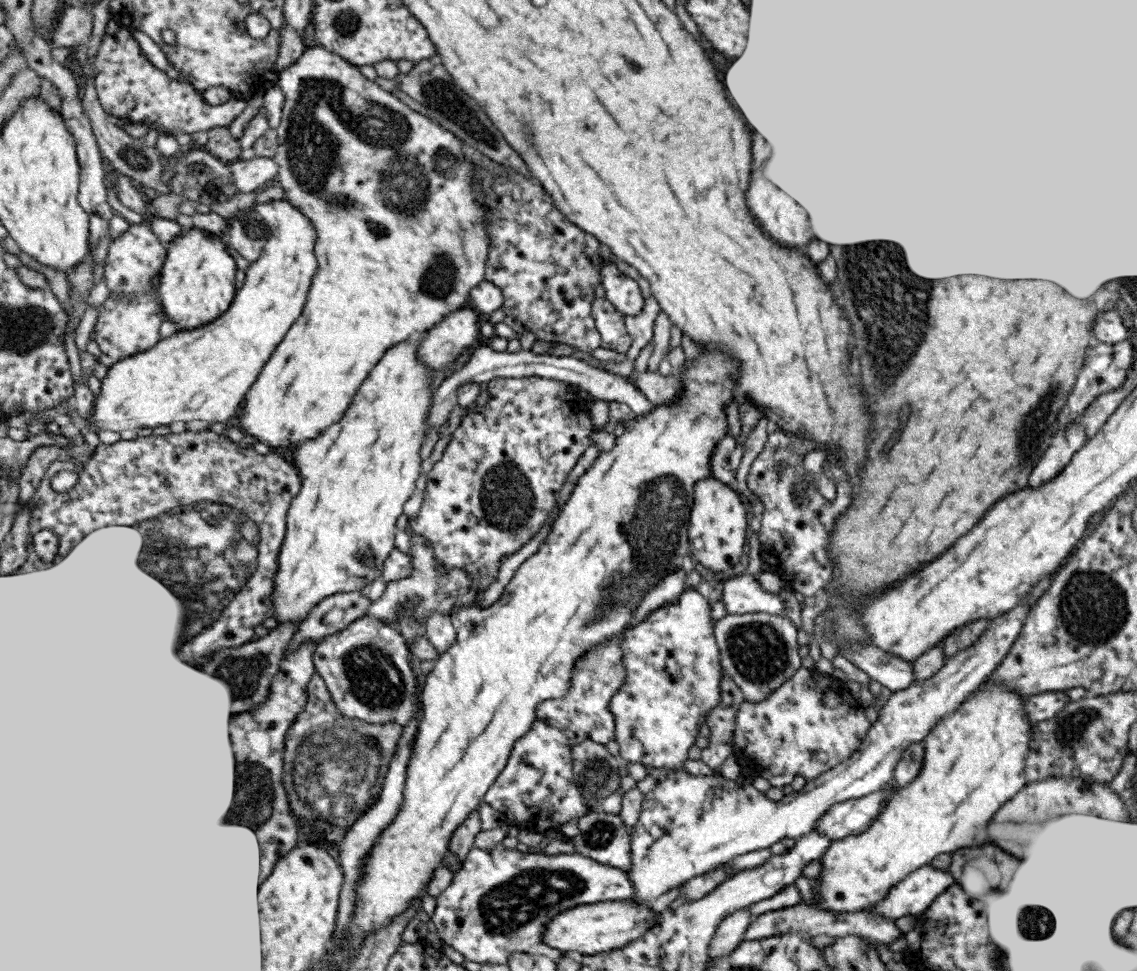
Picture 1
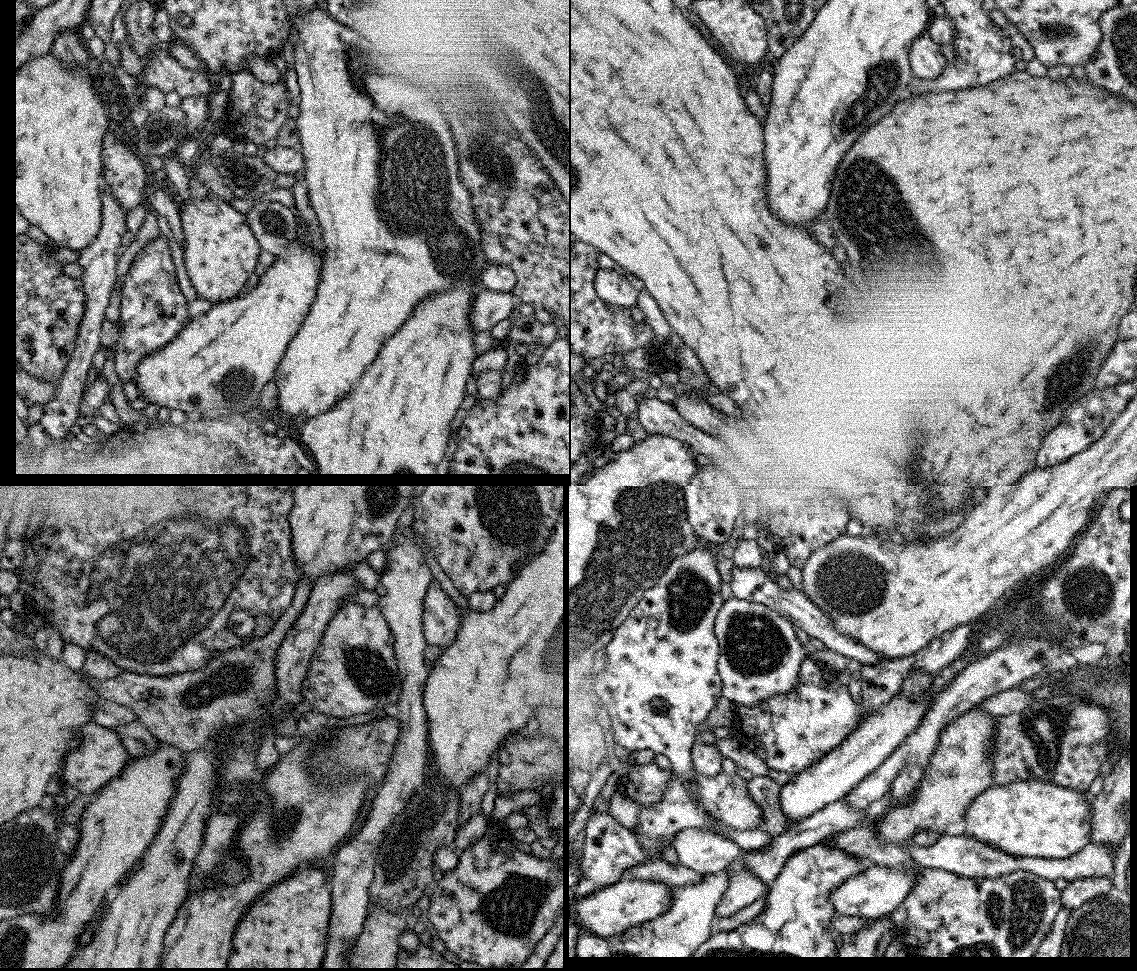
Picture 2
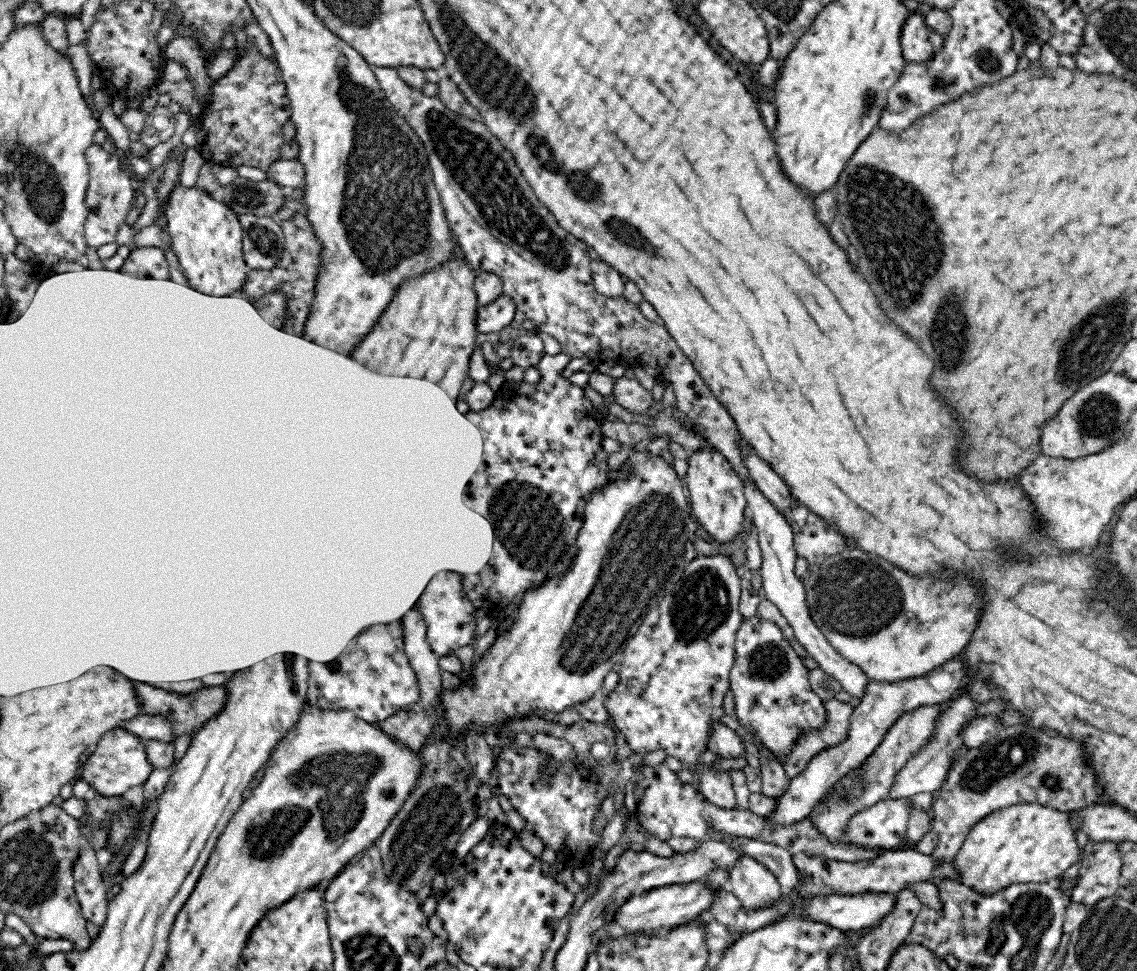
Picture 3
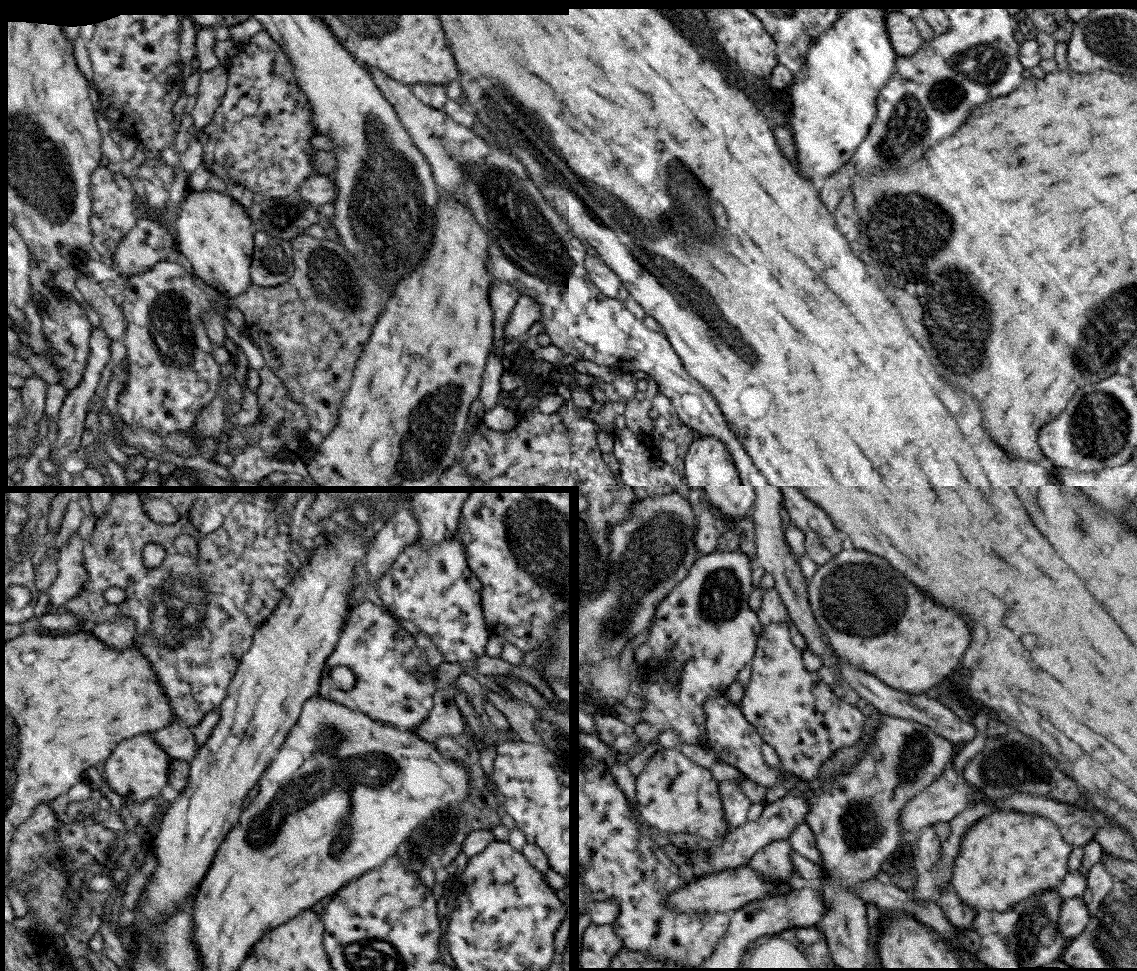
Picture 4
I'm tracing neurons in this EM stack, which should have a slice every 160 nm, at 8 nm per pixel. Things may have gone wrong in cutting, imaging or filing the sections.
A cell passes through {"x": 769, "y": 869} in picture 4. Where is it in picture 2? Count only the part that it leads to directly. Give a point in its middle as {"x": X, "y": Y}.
{"x": 743, "y": 889}

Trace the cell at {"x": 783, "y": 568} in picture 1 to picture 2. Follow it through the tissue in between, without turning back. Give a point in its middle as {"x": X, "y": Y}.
{"x": 801, "y": 517}

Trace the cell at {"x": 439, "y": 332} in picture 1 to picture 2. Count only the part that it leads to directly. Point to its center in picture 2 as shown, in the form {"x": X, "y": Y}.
{"x": 487, "y": 308}

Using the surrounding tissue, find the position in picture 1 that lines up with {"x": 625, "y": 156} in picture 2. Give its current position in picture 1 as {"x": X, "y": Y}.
{"x": 623, "y": 156}

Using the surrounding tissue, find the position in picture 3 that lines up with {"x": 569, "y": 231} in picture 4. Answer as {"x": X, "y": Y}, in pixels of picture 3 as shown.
{"x": 568, "y": 223}

